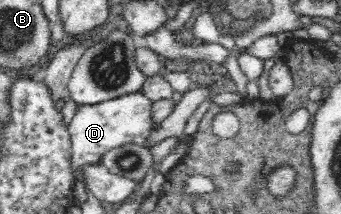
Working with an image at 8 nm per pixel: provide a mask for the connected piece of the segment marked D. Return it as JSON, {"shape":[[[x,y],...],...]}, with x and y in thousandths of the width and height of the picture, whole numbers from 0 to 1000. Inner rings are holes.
{"shape":[[[422,421],[370,430],[340,463],[320,463],[276,495],[232,491],[208,575],[202,621],[211,659],[217,790],[246,766],[279,762],[311,715],[375,682],[443,692],[449,612],[469,570],[452,551],[452,481]]]}

